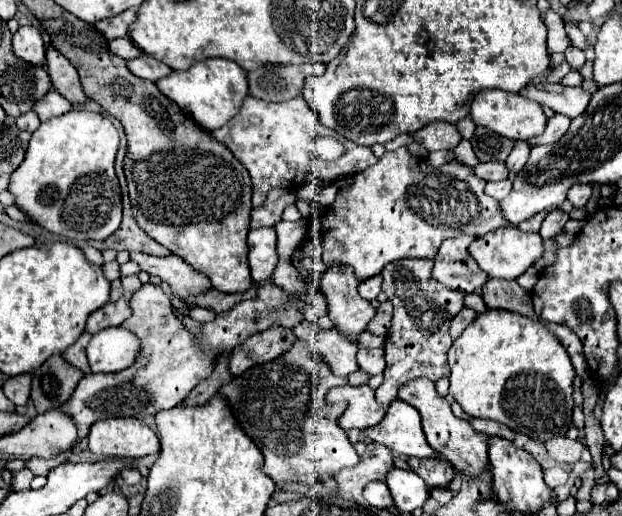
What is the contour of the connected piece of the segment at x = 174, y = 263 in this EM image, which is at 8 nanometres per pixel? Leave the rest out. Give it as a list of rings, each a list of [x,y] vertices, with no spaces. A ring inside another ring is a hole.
[[[131,252],[131,260],[135,260],[147,274],[167,282],[177,298],[205,294],[211,288],[207,274],[195,270],[191,264],[187,264],[183,258],[175,254],[157,258],[143,252]]]

